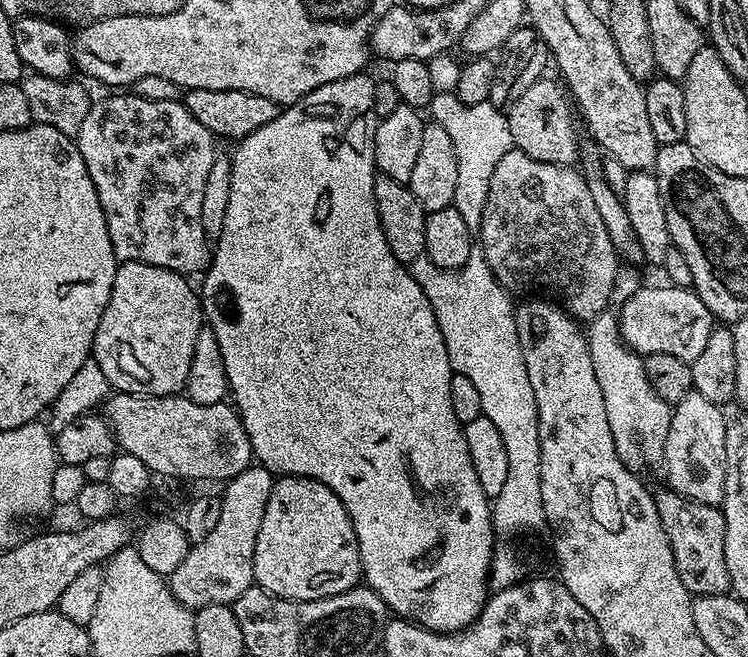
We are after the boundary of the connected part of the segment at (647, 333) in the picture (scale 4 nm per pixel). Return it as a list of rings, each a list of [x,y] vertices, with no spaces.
[[[637,287],[631,296],[623,301],[618,319],[620,336],[633,352],[641,357],[650,354],[674,354],[674,358],[682,358],[682,362],[692,364],[706,350],[706,342],[710,342],[710,334],[714,327],[712,311],[698,298],[692,288]]]

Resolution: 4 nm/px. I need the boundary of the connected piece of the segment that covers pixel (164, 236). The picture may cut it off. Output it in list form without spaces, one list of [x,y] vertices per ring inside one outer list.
[[[108,94],[105,100],[97,99],[92,108],[83,119],[81,129],[74,137],[78,150],[86,162],[86,170],[90,174],[90,182],[94,182],[94,190],[98,190],[98,202],[102,202],[102,214],[106,218],[106,226],[110,234],[112,249],[120,262],[142,262],[150,266],[162,266],[171,272],[181,274],[203,273],[210,263],[210,241],[202,230],[202,190],[206,190],[206,174],[210,174],[210,166],[216,161],[218,149],[217,141],[212,132],[186,110],[180,100],[163,100],[154,102],[135,94]]]

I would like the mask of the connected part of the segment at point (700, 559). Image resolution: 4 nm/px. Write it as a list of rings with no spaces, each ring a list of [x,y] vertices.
[[[671,490],[663,491],[655,493],[656,509],[666,530],[682,586],[686,586],[693,597],[728,592],[732,583],[726,570],[726,522],[723,511],[717,505],[688,500]]]

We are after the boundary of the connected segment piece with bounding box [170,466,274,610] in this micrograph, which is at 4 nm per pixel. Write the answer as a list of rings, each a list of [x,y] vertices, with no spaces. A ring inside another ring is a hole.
[[[253,466],[223,485],[224,496],[219,497],[220,513],[214,530],[202,542],[191,545],[180,565],[172,571],[170,587],[179,604],[193,610],[211,604],[230,606],[246,589],[253,587],[254,542],[273,483],[273,473]]]

